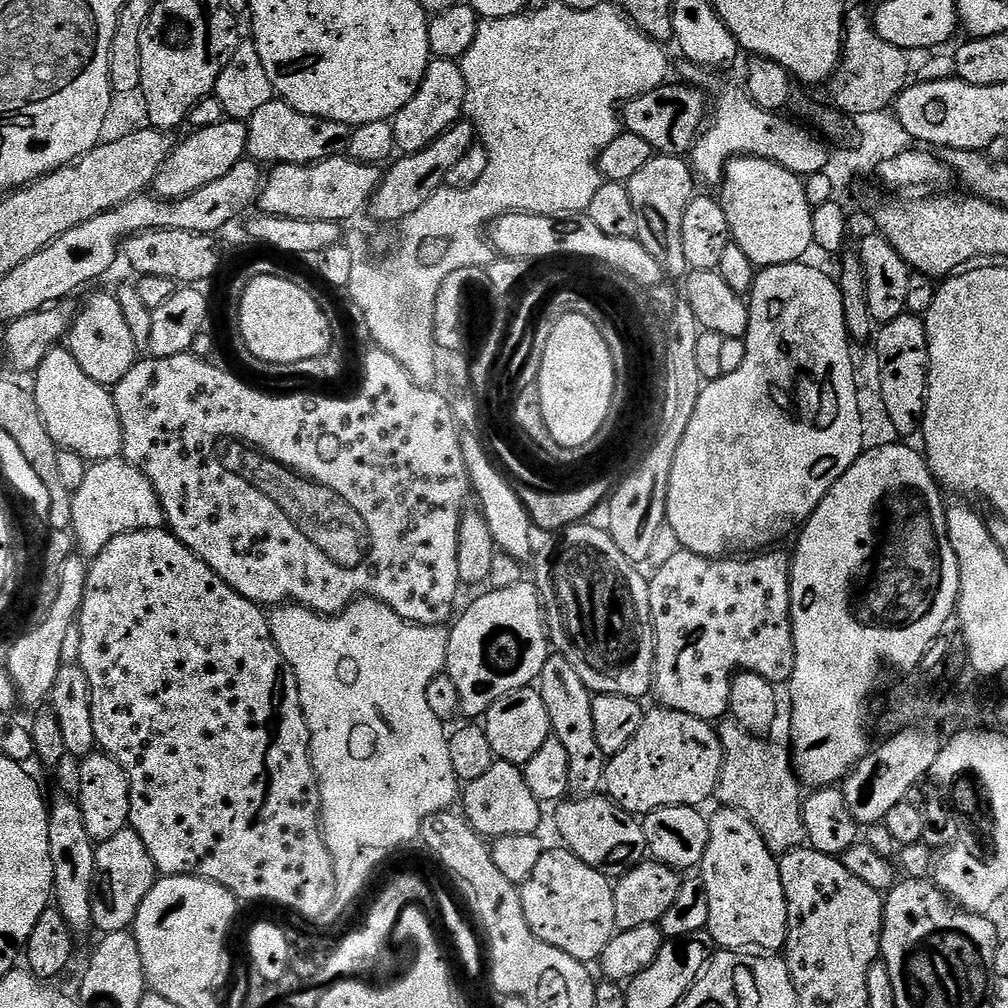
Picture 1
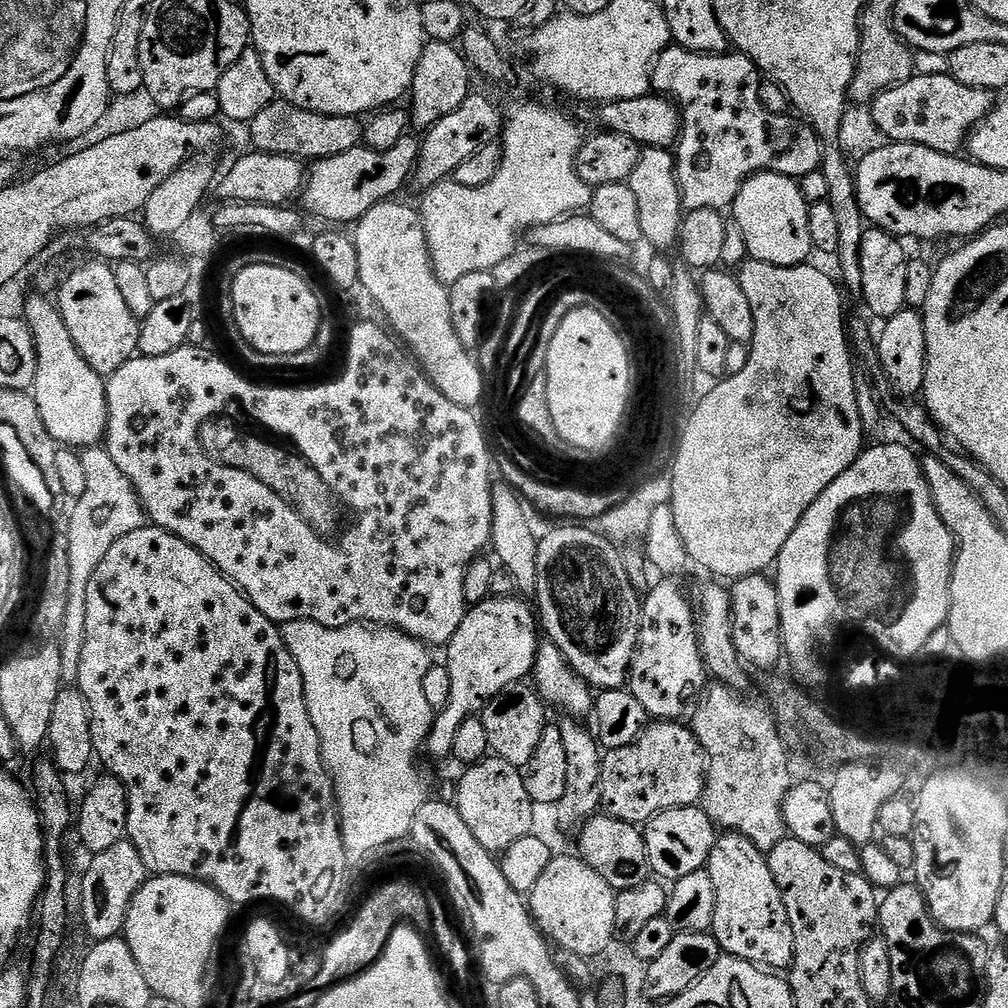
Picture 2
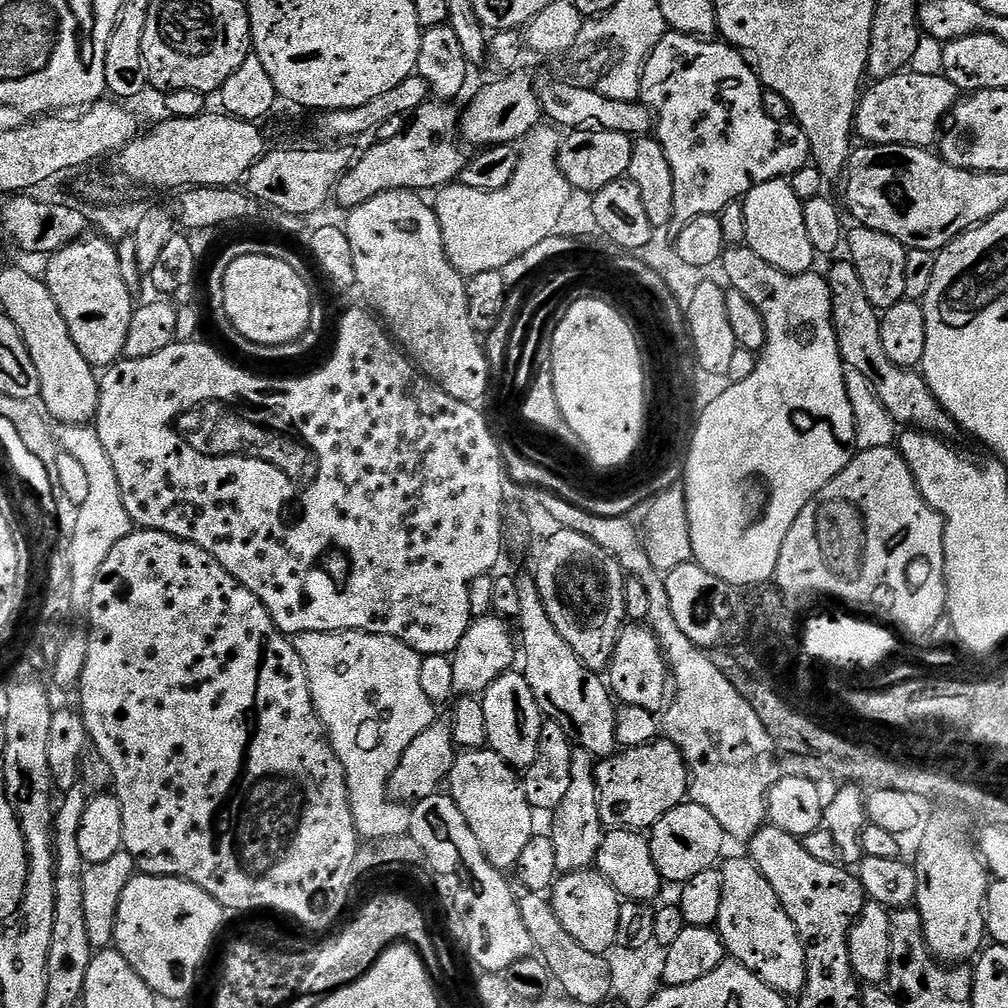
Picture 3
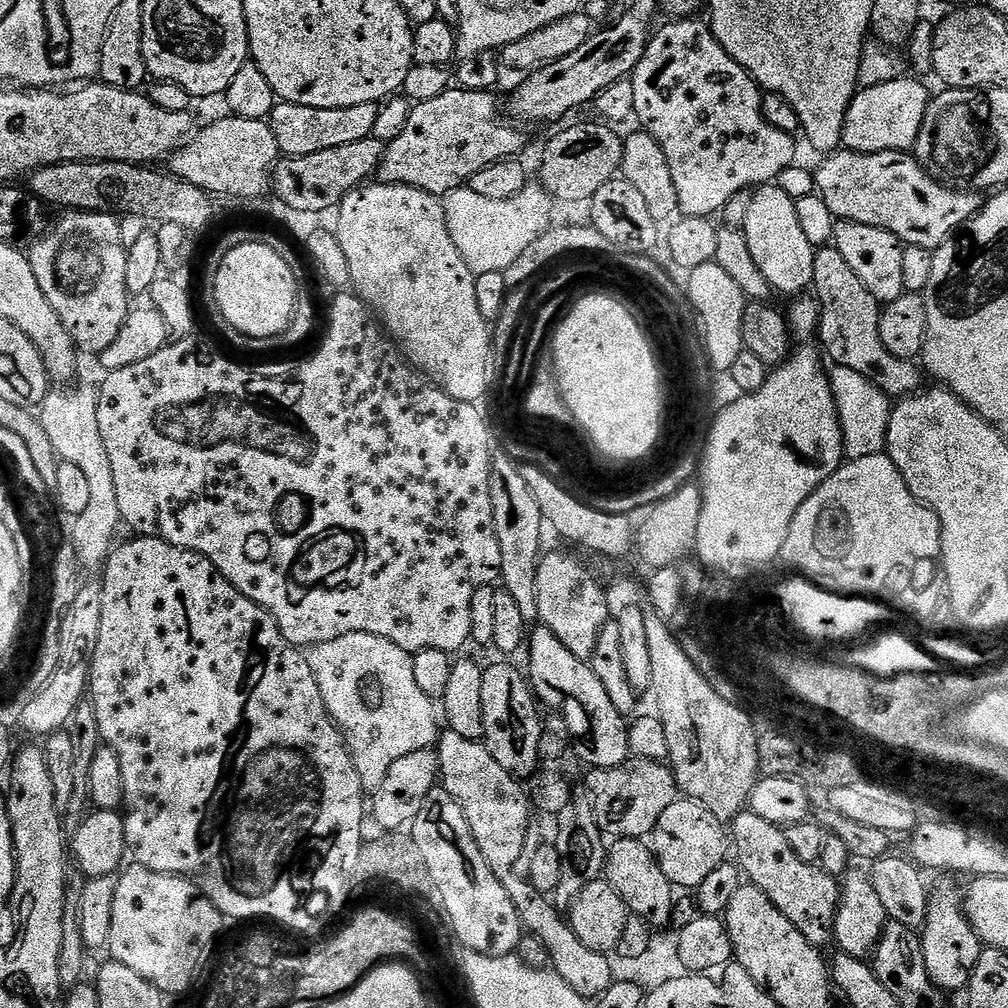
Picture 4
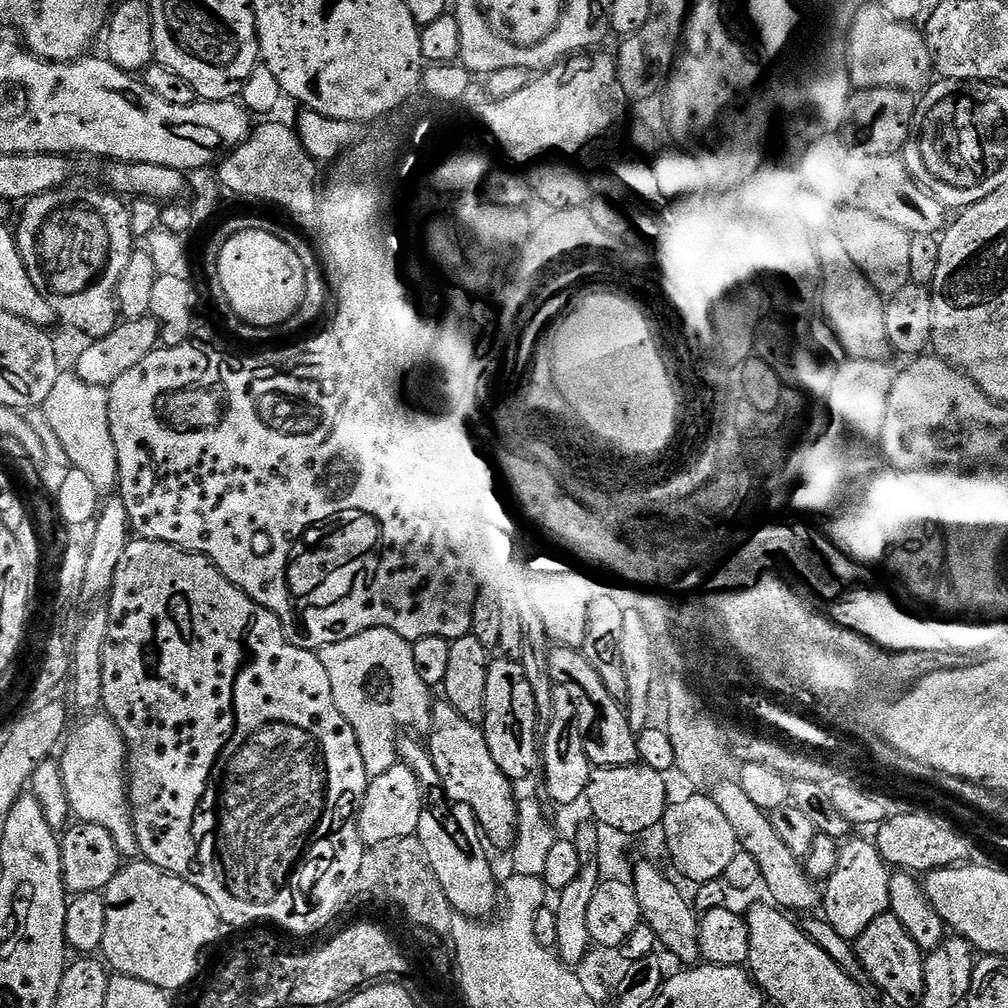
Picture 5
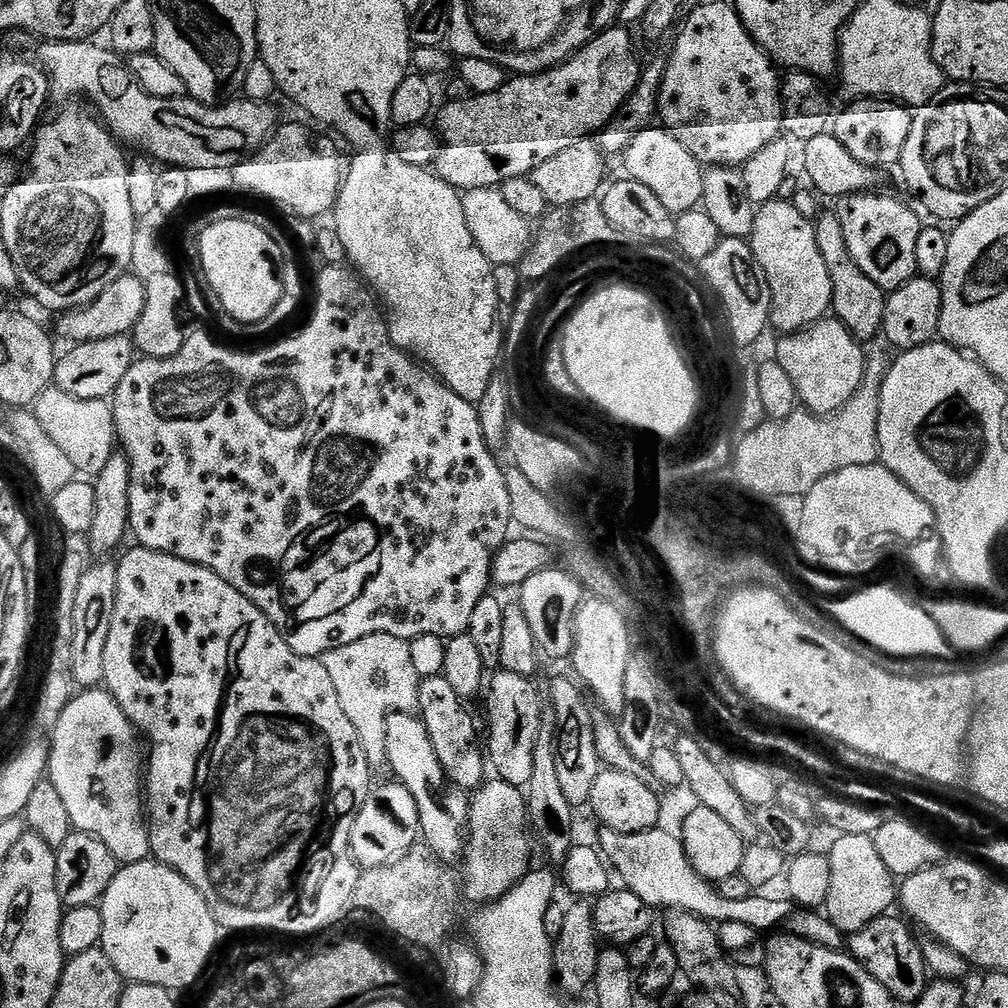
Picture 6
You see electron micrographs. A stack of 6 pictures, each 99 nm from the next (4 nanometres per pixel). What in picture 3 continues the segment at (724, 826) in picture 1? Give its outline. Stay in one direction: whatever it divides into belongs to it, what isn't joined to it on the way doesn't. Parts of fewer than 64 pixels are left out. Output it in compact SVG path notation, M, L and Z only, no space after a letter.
M751 858L744 860L723 861L720 873L722 874L722 910L718 910L718 922L715 927L724 940L727 955L735 963L748 968L762 982L766 982L776 992L785 998L799 997L806 986L806 954L800 941L798 930L794 922L790 922L790 914L778 902L778 894L770 887L770 882L762 878L758 866Z

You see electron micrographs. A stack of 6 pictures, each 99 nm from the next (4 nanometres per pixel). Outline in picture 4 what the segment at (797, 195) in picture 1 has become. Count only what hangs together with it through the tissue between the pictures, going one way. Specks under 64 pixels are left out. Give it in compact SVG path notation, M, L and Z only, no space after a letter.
M775 183L763 185L752 192L752 201L746 214L746 222L742 229L750 254L762 270L769 289L785 292L788 296L796 296L813 287L814 258L817 249L806 242L806 234L802 234L802 226L798 223L796 202L786 194L785 190Z

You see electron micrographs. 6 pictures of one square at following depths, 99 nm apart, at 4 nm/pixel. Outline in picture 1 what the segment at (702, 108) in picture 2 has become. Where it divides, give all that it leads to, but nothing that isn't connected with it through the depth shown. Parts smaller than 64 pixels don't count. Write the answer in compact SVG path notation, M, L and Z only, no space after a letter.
M743 87L724 88L716 96L716 105L711 105L710 119L690 151L693 173L701 185L720 186L724 183L724 168L734 157L757 156L801 178L819 176L827 165L830 152L820 145L821 137L815 131L809 131L787 115L760 108Z

